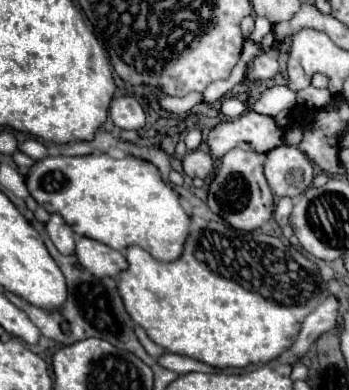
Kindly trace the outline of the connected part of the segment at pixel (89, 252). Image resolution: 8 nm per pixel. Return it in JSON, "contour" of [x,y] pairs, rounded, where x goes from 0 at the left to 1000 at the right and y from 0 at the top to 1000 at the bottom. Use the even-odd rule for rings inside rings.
{"contour":[[[246,608],[218,613],[218,659],[229,679],[275,710],[332,710],[344,695],[367,690],[367,669],[344,644]]]}

